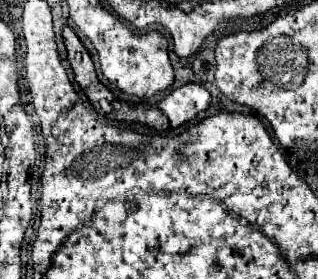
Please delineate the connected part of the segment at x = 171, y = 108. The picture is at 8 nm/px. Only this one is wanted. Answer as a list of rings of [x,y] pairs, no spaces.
[[[186,83],[158,103],[160,111],[170,119],[170,127],[180,127],[182,123],[194,119],[200,111],[208,109],[208,105],[210,93],[198,83]]]

